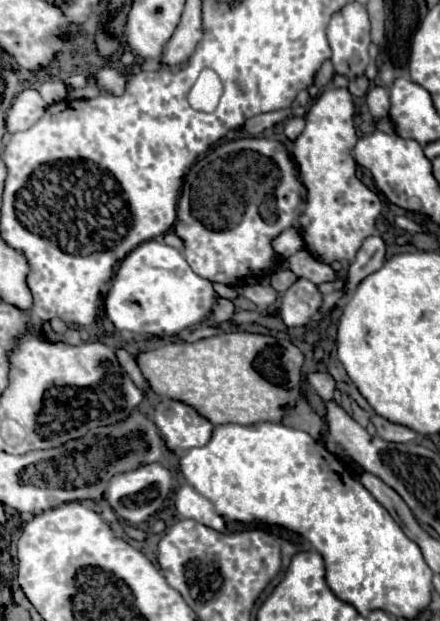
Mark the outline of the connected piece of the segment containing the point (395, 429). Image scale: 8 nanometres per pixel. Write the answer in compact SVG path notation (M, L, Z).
M373 414L371 422L377 428L377 434L387 442L411 442L417 436L411 428L401 426L401 424L391 424L389 420L385 420L379 414Z

